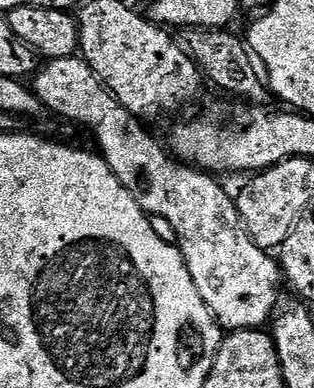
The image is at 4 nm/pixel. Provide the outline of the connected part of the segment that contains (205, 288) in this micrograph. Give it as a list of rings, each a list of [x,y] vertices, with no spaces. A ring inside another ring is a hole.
[[[80,56],[46,61],[36,71],[31,89],[48,113],[50,110],[77,126],[86,126],[97,141],[96,149],[123,188],[131,192],[146,214],[162,218],[173,229],[172,237],[191,272],[191,280],[195,280],[195,288],[199,288],[199,296],[203,296],[203,304],[207,304],[218,327],[229,332],[255,330],[274,317],[279,306],[277,293],[283,287],[278,259],[249,239],[237,214],[236,201],[214,175],[182,164],[166,147],[165,151],[141,127],[142,119],[115,100]]]

